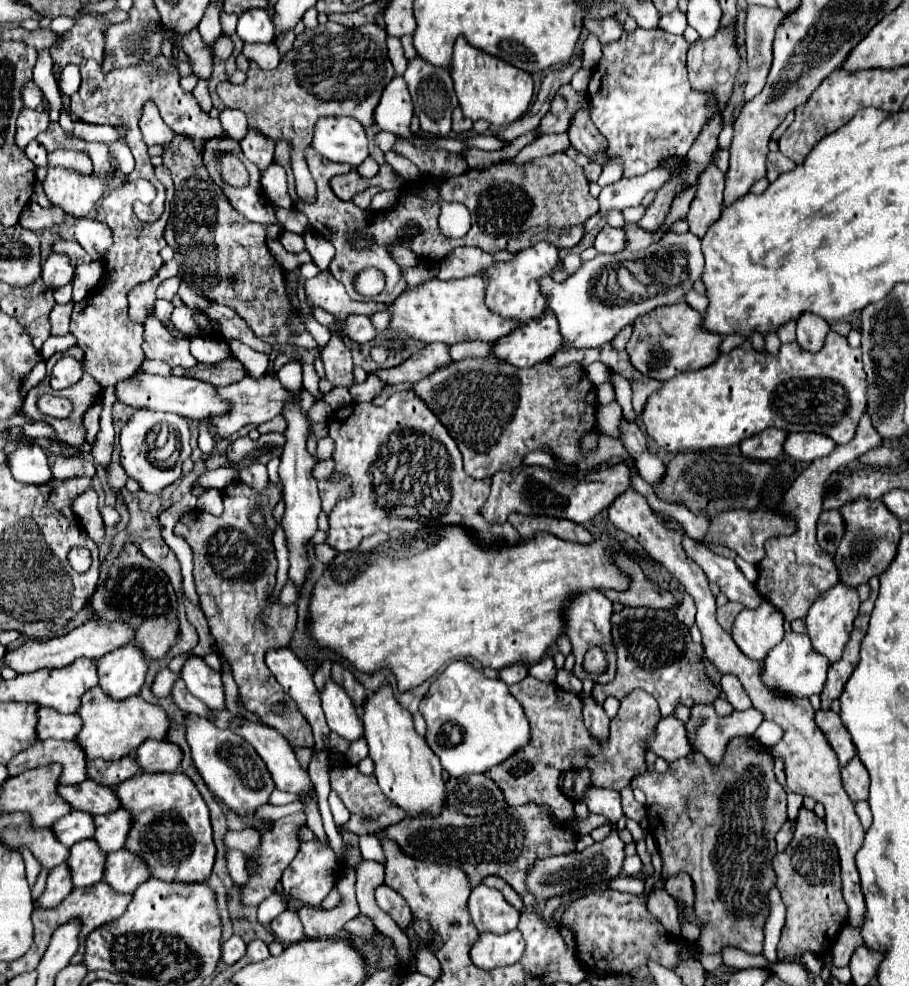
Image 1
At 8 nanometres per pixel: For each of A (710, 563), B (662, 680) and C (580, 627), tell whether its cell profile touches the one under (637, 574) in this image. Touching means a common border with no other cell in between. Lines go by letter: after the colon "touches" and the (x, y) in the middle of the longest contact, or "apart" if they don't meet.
A: apart
B: touches (649, 607)
C: touches (606, 596)

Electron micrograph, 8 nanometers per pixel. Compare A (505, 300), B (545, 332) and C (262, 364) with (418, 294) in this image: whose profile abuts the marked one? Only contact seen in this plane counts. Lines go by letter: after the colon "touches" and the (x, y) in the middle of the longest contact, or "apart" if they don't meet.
A: touches (492, 309)
B: touches (508, 333)
C: apart

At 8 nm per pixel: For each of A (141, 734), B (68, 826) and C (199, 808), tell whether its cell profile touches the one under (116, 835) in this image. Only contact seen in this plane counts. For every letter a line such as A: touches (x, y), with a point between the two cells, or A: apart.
A: apart
B: touches (94, 825)
C: touches (132, 823)

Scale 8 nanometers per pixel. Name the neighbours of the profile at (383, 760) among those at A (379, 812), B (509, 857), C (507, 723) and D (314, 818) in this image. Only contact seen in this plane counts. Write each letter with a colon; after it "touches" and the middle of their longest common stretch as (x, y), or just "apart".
A: touches (388, 798)
B: touches (429, 812)
C: touches (434, 753)
D: apart

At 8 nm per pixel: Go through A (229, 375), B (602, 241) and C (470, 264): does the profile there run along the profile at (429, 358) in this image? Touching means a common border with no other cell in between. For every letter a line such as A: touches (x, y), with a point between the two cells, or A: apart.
A: apart
B: apart
C: apart

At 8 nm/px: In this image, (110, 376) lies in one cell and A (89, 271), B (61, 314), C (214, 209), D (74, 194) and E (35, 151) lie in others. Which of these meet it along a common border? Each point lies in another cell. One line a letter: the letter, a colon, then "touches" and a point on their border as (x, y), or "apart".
A: touches (87, 296)
B: touches (70, 317)
C: touches (170, 202)
D: touches (99, 201)
E: apart

